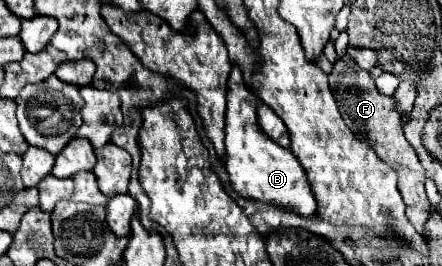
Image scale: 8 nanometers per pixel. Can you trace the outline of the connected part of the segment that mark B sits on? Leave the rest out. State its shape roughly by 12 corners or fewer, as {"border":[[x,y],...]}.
{"border":[[241,67],[227,83],[225,167],[243,197],[313,215],[291,149],[263,135]]}

